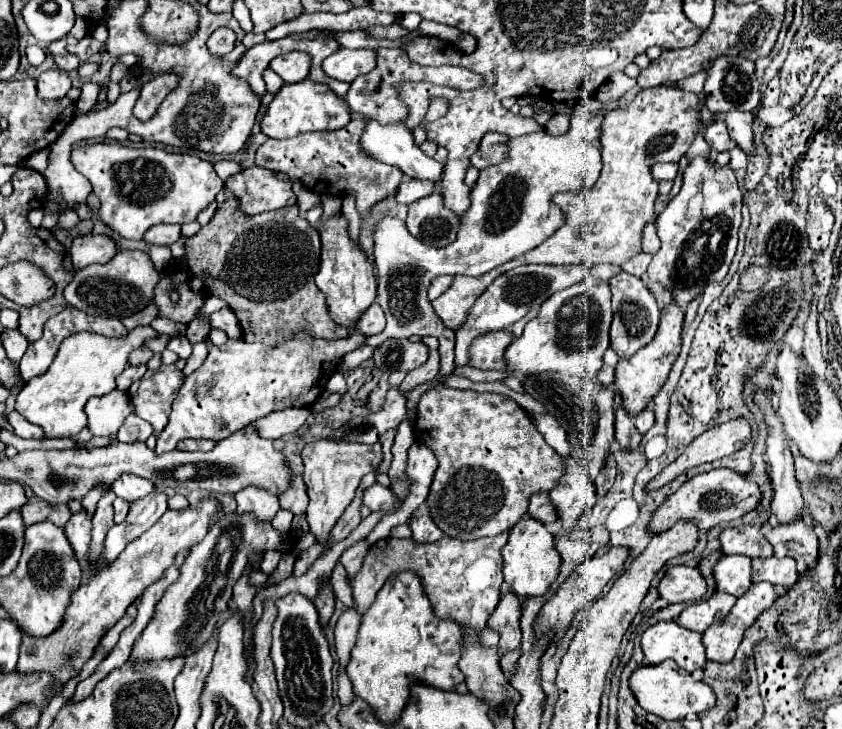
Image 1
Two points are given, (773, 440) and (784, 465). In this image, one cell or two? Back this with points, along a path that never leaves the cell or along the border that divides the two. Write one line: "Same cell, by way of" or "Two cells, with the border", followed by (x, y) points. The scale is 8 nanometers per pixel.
Same cell, by way of (775, 453)

